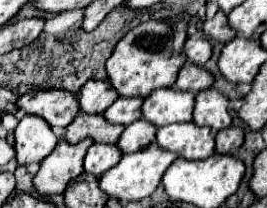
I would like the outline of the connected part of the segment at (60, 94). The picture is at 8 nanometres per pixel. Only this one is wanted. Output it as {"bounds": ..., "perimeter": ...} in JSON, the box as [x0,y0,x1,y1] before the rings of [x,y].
{"bounds":[18,89,80,131],"perimeter":[[[66,89],[28,91],[18,99],[18,107],[46,119],[58,131],[66,129],[80,113],[78,97],[74,97],[74,93],[66,93]]]}

